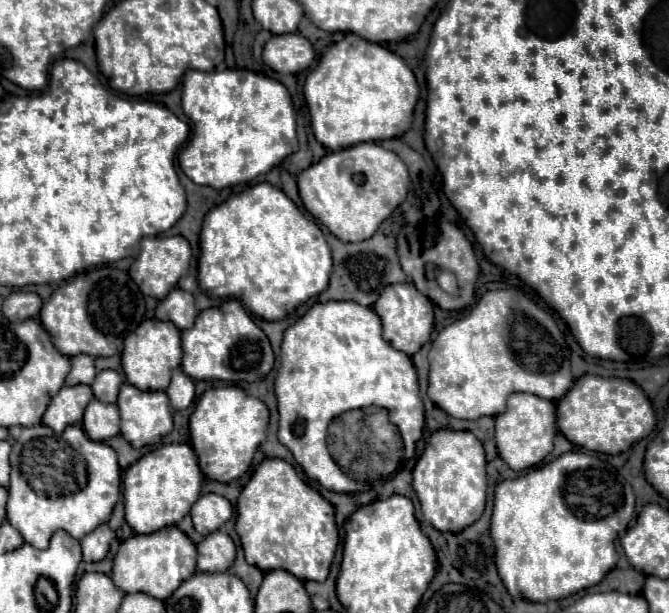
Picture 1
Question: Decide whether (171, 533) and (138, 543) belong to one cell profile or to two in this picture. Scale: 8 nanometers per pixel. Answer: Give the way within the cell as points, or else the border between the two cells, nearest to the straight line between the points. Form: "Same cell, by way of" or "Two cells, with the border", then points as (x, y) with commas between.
Same cell, by way of (154, 541)

